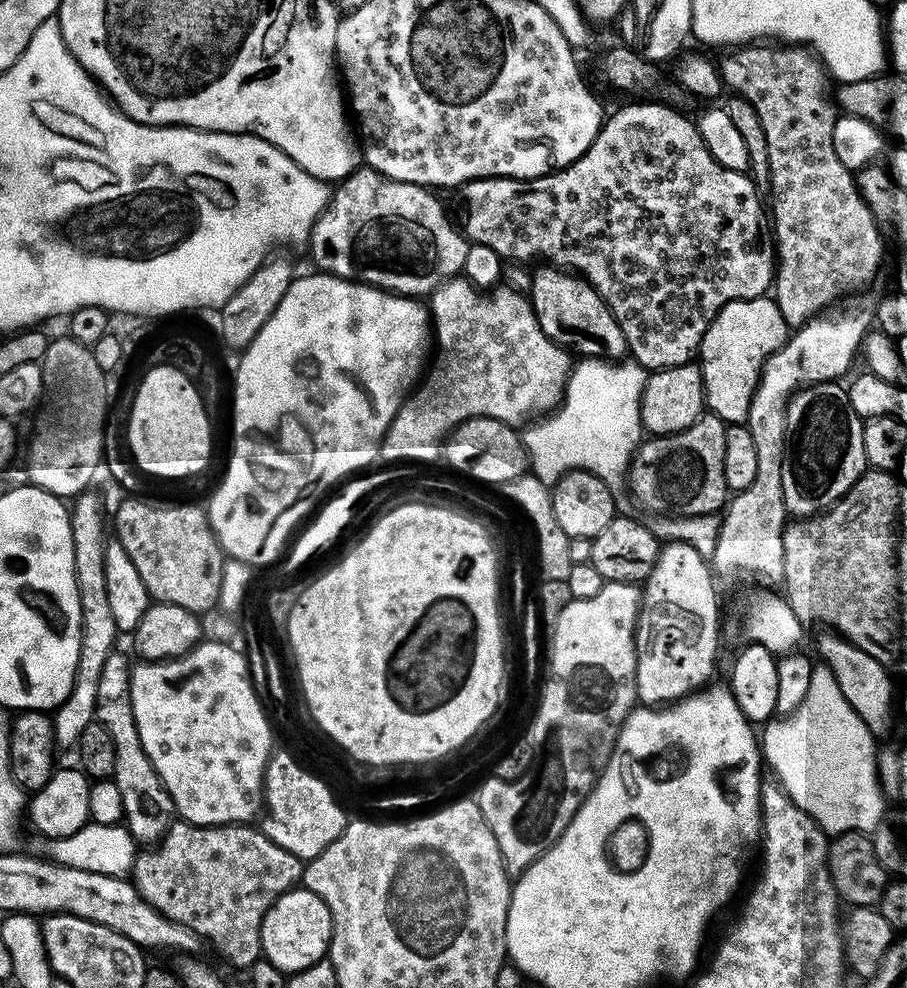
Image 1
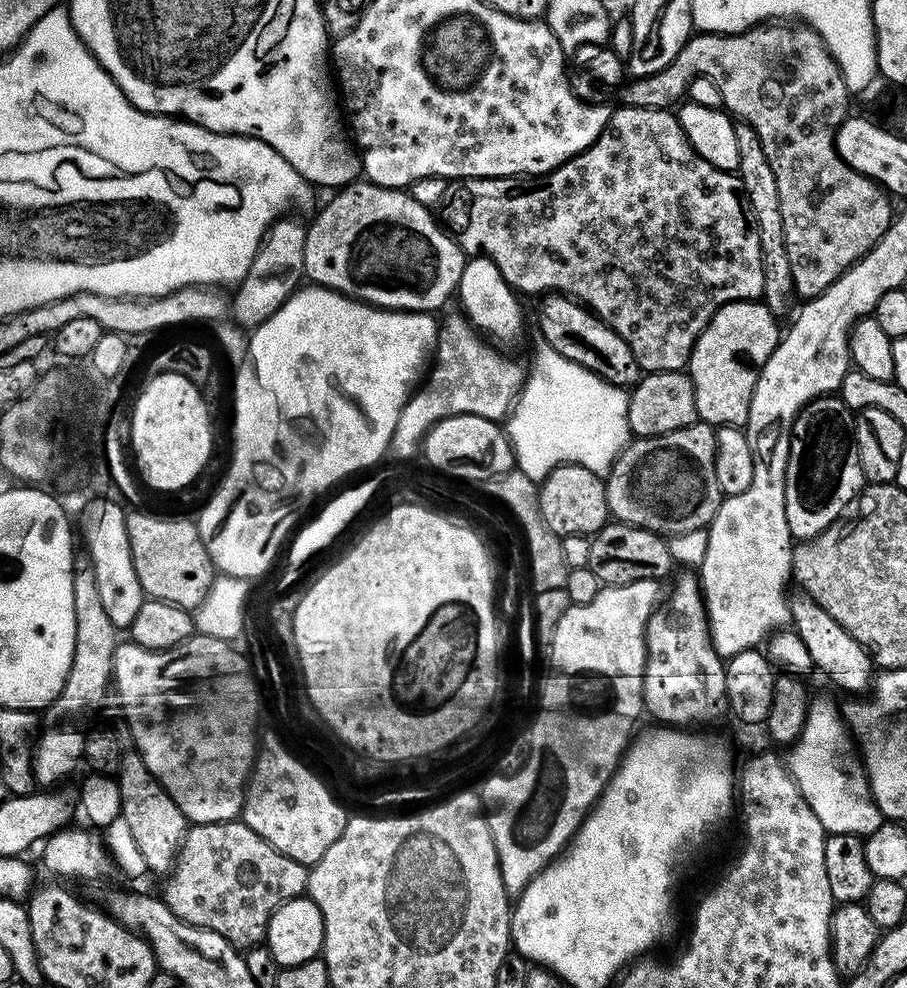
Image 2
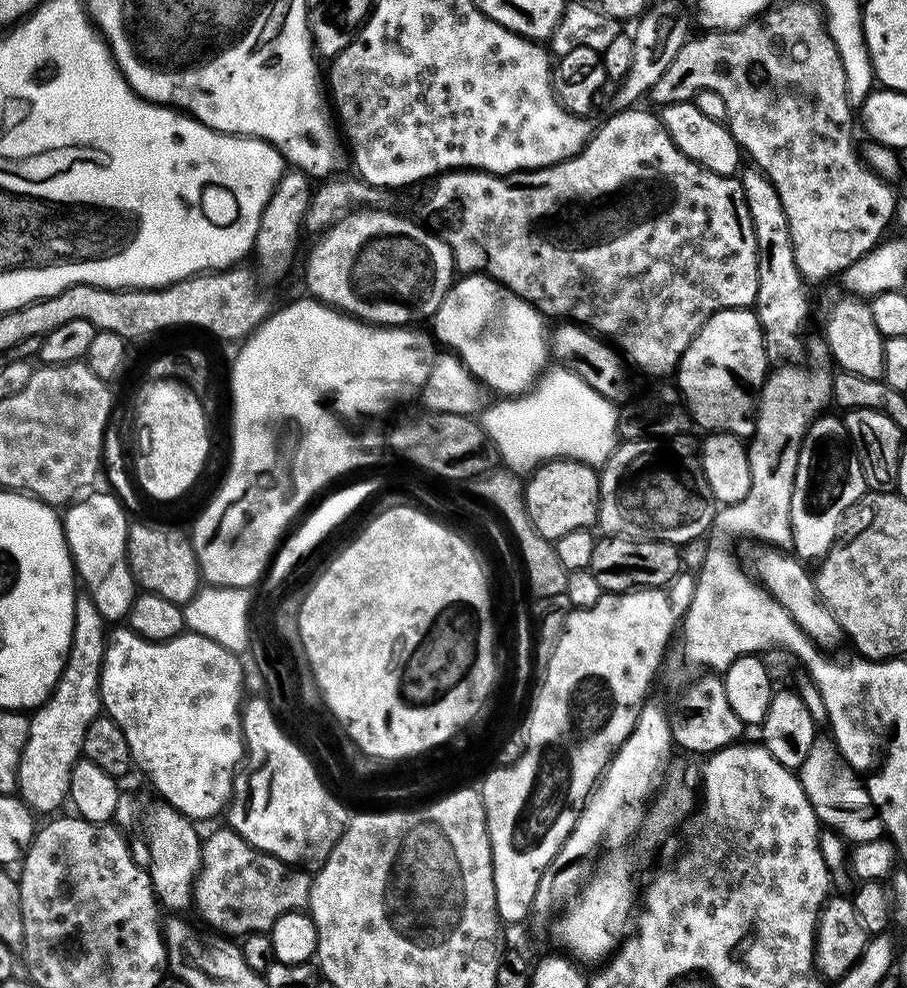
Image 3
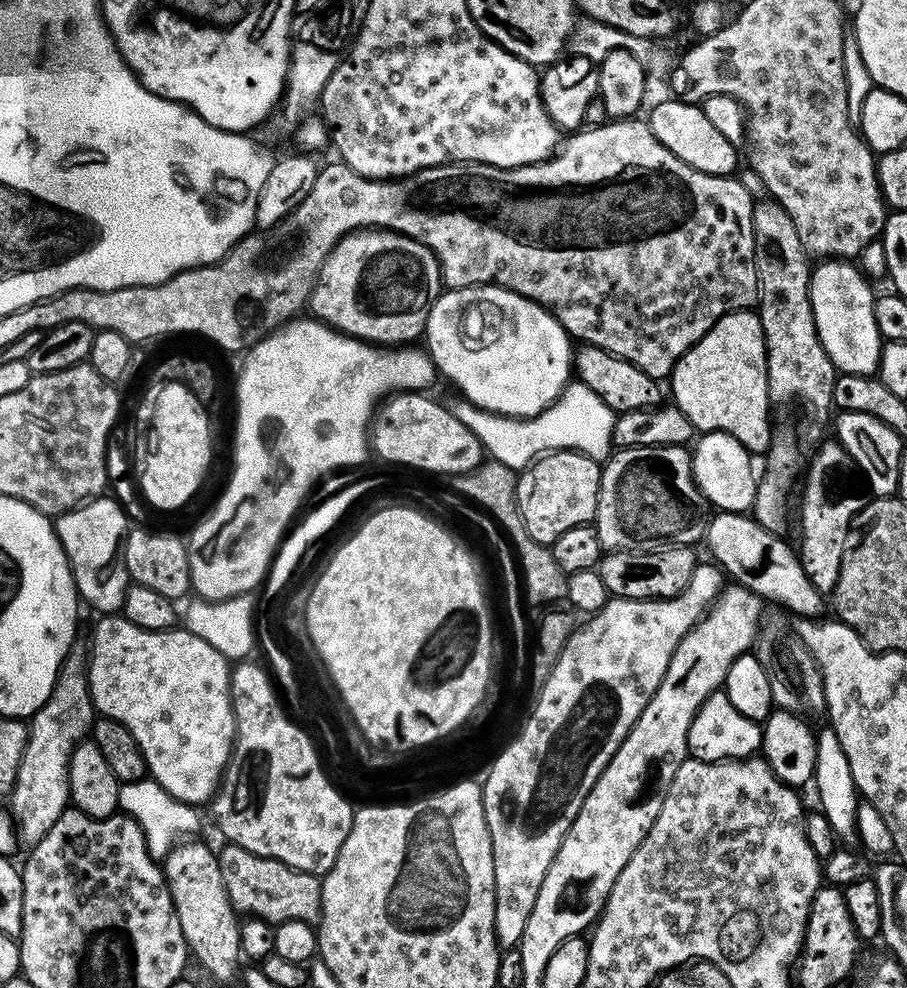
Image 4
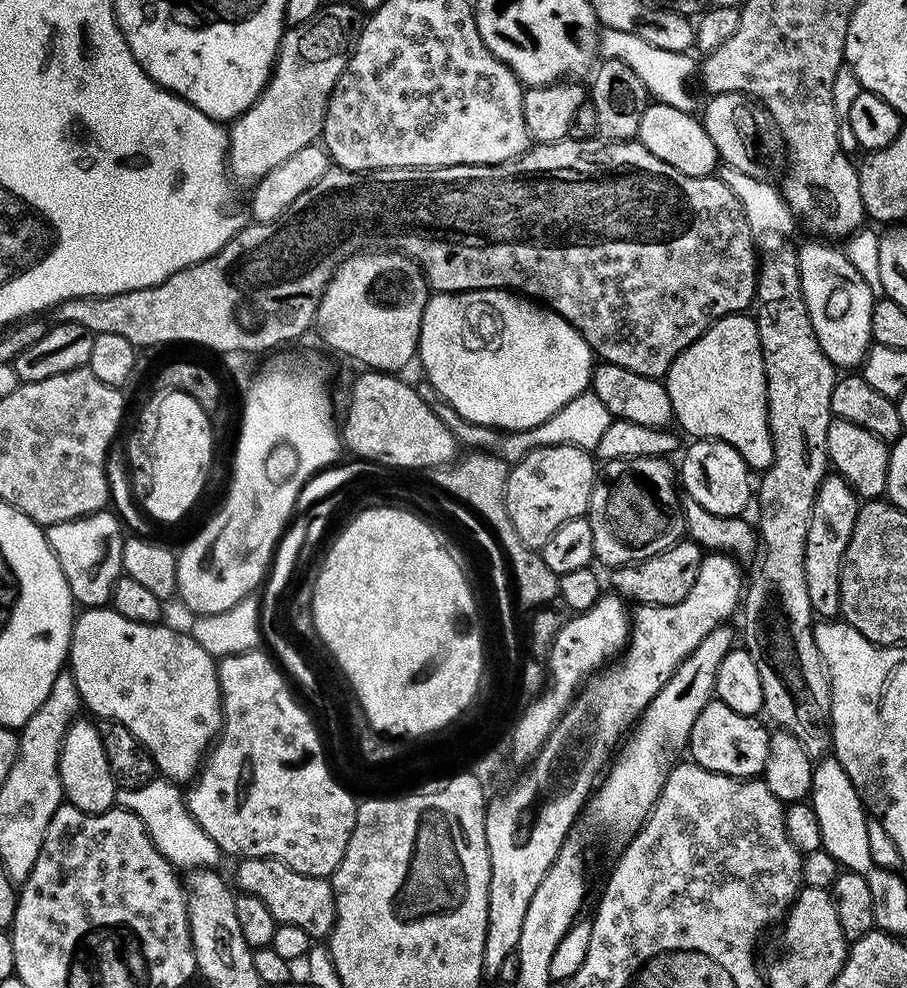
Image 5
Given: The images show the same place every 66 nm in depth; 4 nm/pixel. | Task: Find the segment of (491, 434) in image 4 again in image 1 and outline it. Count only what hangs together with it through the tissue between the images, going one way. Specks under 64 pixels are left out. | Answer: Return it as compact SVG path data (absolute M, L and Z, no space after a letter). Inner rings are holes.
M584 358L573 367L568 386L564 389L562 407L555 413L556 420L544 424L541 428L532 428L523 433L524 450L528 453L531 475L544 484L554 486L561 476L574 471L592 472L608 485L625 479L628 466L641 443L640 395L646 379L645 369L635 362L605 362Z

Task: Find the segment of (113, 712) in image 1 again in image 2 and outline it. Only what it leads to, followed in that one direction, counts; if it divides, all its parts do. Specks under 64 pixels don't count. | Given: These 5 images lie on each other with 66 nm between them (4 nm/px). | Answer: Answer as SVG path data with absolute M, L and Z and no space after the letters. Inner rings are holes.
M129 750L121 755L118 760L118 783L122 794L122 806L120 807L120 819L130 826L130 834L142 850L145 869L149 873L161 872L167 874L172 871L176 863L176 853L180 851L180 844L184 840L184 833L188 831L190 822L182 814L182 810L170 798L170 794L150 774L146 762L142 762L140 753Z

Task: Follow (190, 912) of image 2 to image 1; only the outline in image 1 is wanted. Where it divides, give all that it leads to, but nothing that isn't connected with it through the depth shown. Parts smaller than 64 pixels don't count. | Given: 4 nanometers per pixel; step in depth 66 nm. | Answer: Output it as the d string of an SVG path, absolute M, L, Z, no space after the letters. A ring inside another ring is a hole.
M172 822L168 825L168 831L160 837L155 846L141 851L134 861L134 867L130 873L136 888L140 891L140 896L152 908L157 908L167 920L173 920L176 924L181 924L184 928L189 928L195 932L197 937L212 940L212 944L233 964L236 968L251 969L255 960L261 959L260 952L260 927L264 924L264 915L269 915L270 909L275 905L277 896L288 891L289 888L297 887L301 883L306 867L305 861L298 859L290 850L282 850L271 838L264 835L259 827L244 828L248 826L201 826L199 824L189 824L187 822Z

